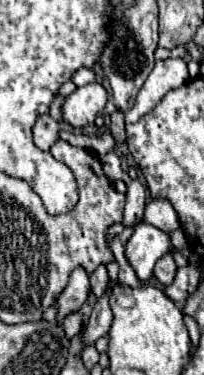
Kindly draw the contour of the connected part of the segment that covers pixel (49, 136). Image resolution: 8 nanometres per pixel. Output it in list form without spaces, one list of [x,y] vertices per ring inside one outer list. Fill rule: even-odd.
[[[48,114],[46,116],[40,116],[32,128],[32,138],[34,138],[34,144],[40,148],[40,150],[50,150],[50,146],[58,140],[58,124],[56,120],[52,120]]]

